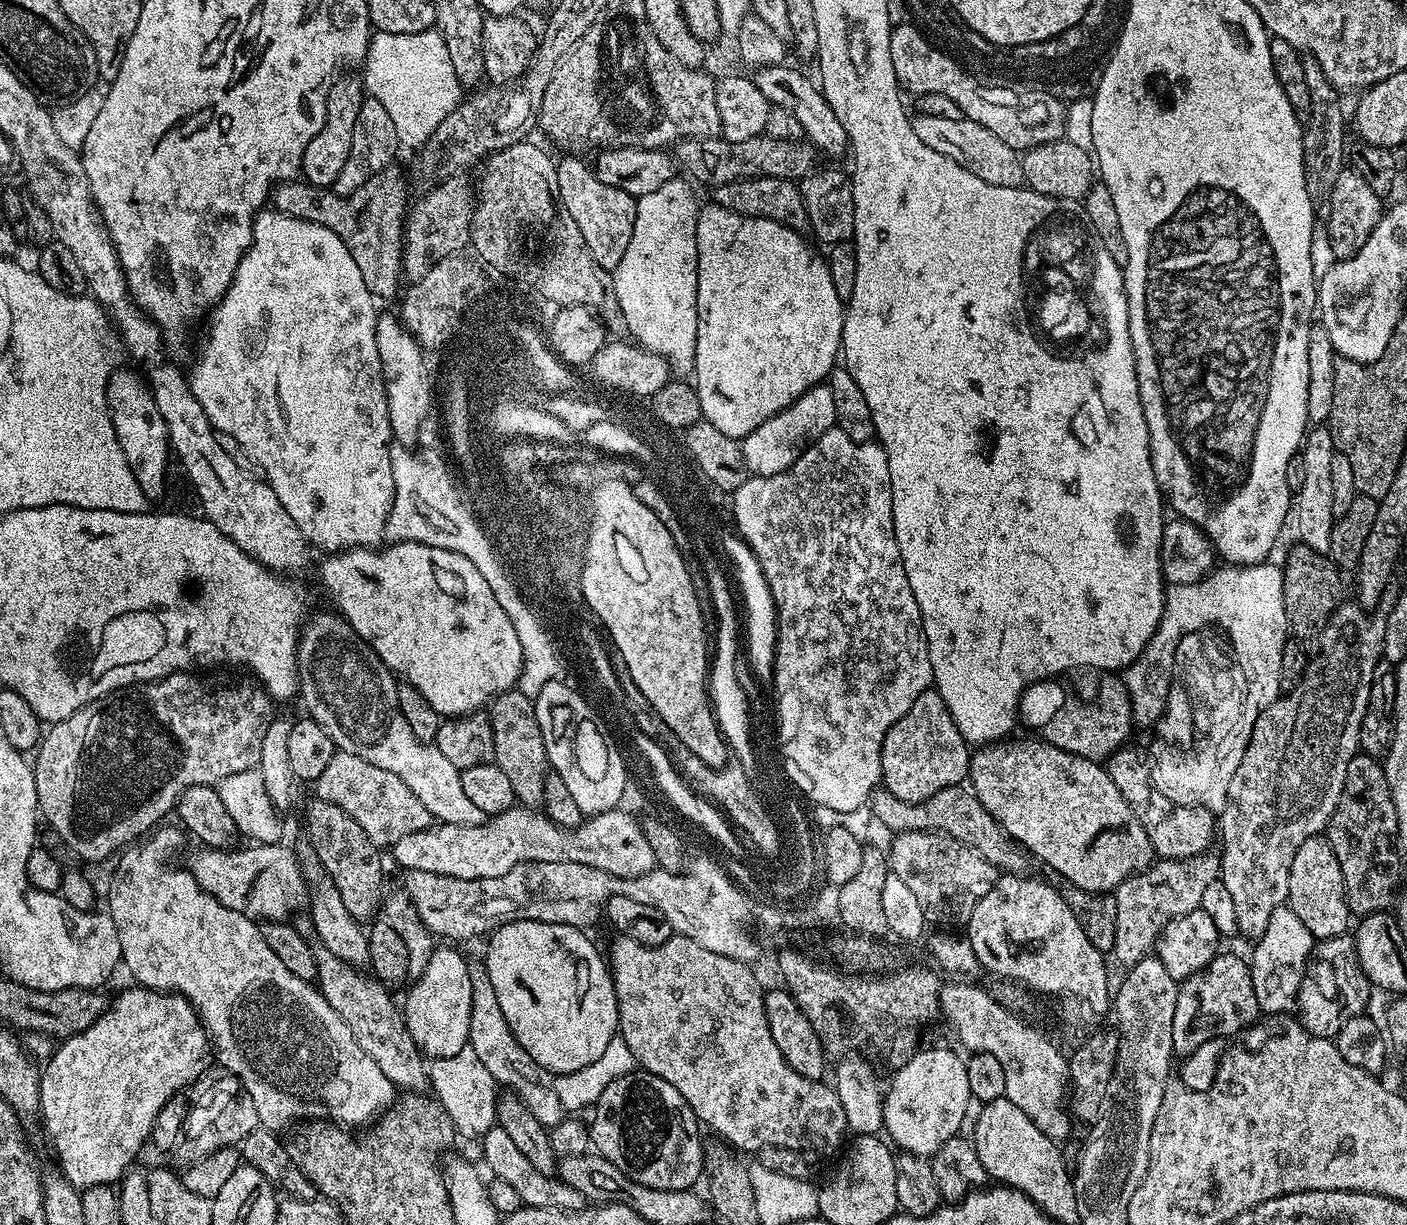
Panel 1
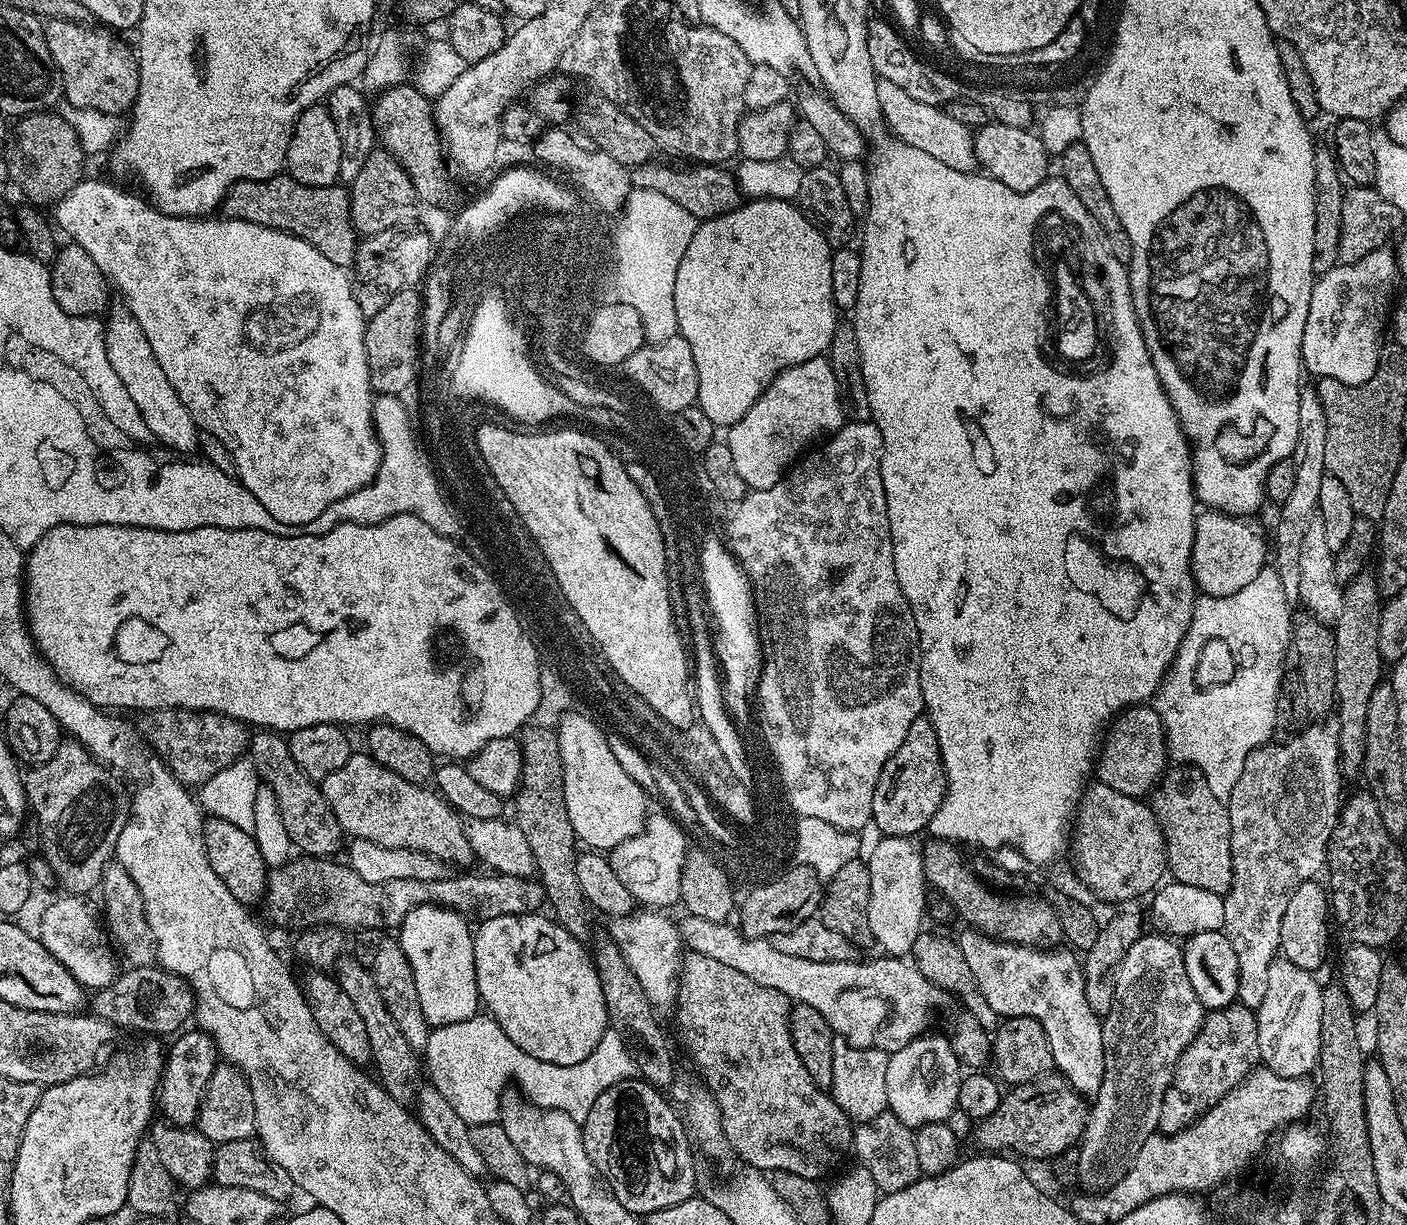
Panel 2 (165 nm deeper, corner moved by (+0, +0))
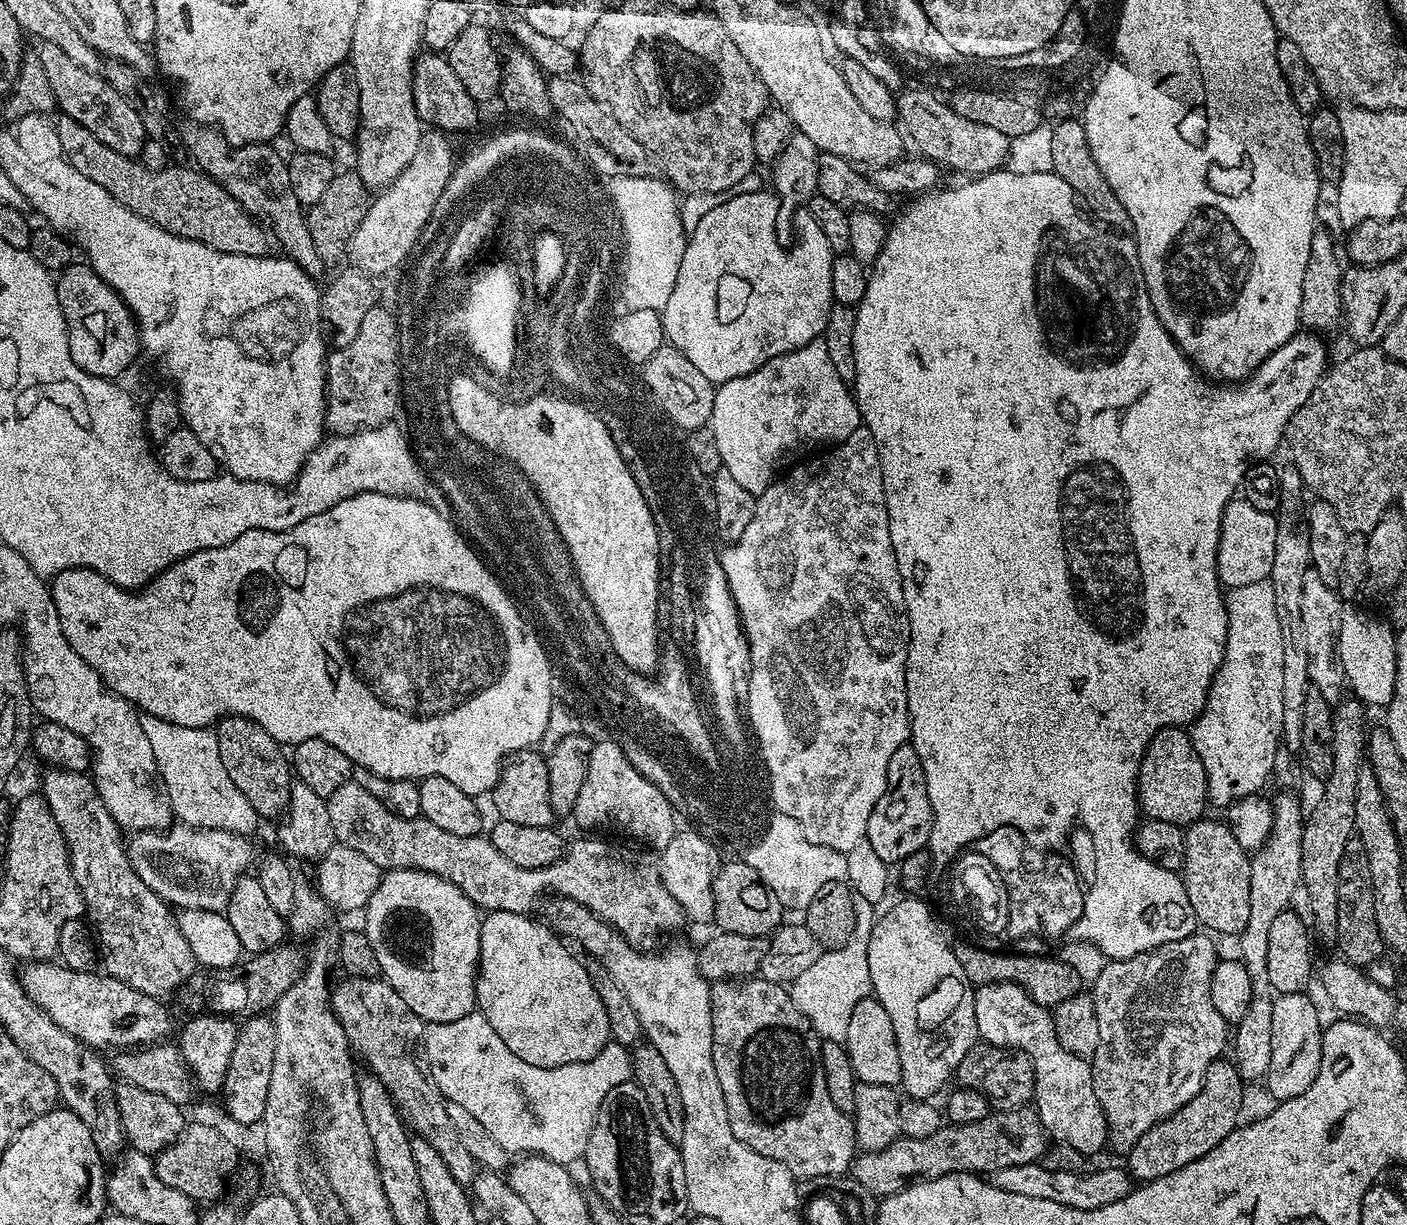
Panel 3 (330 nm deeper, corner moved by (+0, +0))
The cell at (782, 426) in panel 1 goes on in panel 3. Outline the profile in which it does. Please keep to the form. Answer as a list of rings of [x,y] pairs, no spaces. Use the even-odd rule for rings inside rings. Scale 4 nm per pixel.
[[[823,338],[811,340],[806,346],[790,350],[778,358],[770,358],[758,366],[758,370],[719,385],[710,415],[712,433],[718,441],[718,454],[722,454],[723,471],[729,472],[742,487],[750,490],[751,495],[759,496],[785,470],[825,446],[841,444],[862,424],[853,389],[838,378],[838,370],[834,370],[830,350],[826,350]]]

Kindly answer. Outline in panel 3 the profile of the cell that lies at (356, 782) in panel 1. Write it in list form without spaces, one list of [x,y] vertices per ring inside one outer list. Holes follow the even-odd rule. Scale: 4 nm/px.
[[[349,782],[338,786],[334,794],[326,797],[330,810],[330,823],[334,826],[334,834],[337,841],[350,850],[358,850],[358,854],[366,854],[370,862],[374,862],[381,870],[407,870],[412,872],[429,872],[440,880],[445,880],[445,885],[451,886],[455,891],[466,894],[470,902],[474,902],[477,908],[485,913],[489,912],[523,912],[531,913],[536,899],[543,892],[553,888],[553,893],[561,897],[576,900],[583,908],[588,908],[595,916],[602,918],[607,924],[612,925],[617,932],[623,934],[629,941],[640,946],[648,946],[659,932],[668,932],[676,928],[680,923],[685,923],[686,917],[680,904],[674,902],[670,890],[662,882],[659,863],[647,856],[647,851],[636,846],[629,846],[624,842],[613,842],[608,838],[588,838],[592,840],[576,840],[567,845],[566,854],[560,860],[545,868],[523,868],[514,866],[510,858],[506,858],[492,845],[487,835],[459,836],[450,834],[450,830],[442,830],[442,826],[434,826],[434,822],[423,818],[407,820],[398,814],[394,814],[370,790],[362,785]]]

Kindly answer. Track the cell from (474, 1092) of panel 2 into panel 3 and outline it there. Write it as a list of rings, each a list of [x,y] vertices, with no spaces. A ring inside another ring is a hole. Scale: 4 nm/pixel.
[[[473,1010],[466,1014],[466,1018],[458,1018],[454,1022],[428,1024],[424,1029],[424,1052],[432,1067],[434,1082],[438,1082],[445,1101],[474,1114],[474,1118],[490,1130],[492,1137],[509,1154],[535,1154],[565,1166],[571,1165],[571,1160],[579,1161],[583,1157],[606,1094],[610,1094],[614,1086],[622,1086],[632,1080],[629,1049],[615,1042],[605,1044],[594,1058],[586,1062],[570,1062],[570,1066],[553,1068],[530,1066],[530,1062],[522,1062],[522,1058],[518,1058],[518,1054],[514,1054],[514,1050],[510,1050],[498,1034],[494,1034],[494,1026],[486,1022],[479,1010]]]

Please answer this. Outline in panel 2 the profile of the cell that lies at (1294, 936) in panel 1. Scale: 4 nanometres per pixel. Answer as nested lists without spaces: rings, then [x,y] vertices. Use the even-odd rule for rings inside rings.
[[[1278,958],[1270,966],[1270,975],[1267,976],[1266,998],[1262,998],[1262,1006],[1255,1009],[1256,1021],[1258,1022],[1258,1056],[1263,1067],[1268,1068],[1274,1074],[1279,1076],[1298,1076],[1301,1078],[1309,1075],[1308,1071],[1315,1069],[1320,1063],[1320,1031],[1322,1030],[1322,984],[1316,981],[1317,977],[1313,973],[1302,970],[1302,966],[1294,966],[1294,962]]]

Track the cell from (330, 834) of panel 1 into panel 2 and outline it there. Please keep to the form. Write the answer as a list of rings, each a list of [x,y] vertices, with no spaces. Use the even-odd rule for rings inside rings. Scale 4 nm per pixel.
[[[260,730],[251,737],[250,758],[254,762],[256,772],[261,781],[274,790],[274,798],[278,798],[278,808],[282,814],[282,822],[286,822],[286,830],[290,833],[293,845],[300,848],[301,853],[312,858],[332,858],[335,852],[345,847],[346,833],[344,827],[334,816],[334,810],[320,793],[320,785],[311,780],[290,758],[288,741],[279,732]]]

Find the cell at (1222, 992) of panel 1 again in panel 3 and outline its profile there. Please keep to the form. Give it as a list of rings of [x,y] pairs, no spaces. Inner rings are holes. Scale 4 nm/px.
[[[1231,1059],[1215,1060],[1206,1070],[1206,1078],[1202,1090],[1186,1102],[1172,1116],[1159,1120],[1150,1130],[1134,1142],[1134,1146],[1126,1154],[1127,1171],[1133,1181],[1147,1182],[1157,1180],[1182,1166],[1190,1166],[1190,1162],[1198,1162],[1202,1154],[1210,1154],[1222,1138],[1226,1138],[1241,1123],[1240,1111],[1244,1108],[1244,1088],[1246,1081],[1240,1076],[1235,1063]]]

